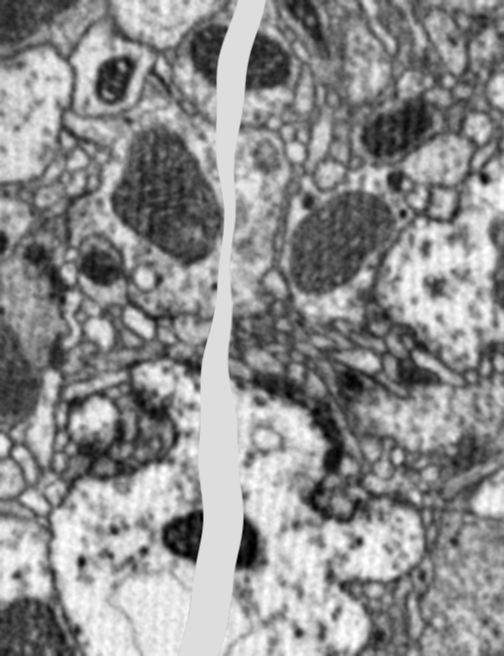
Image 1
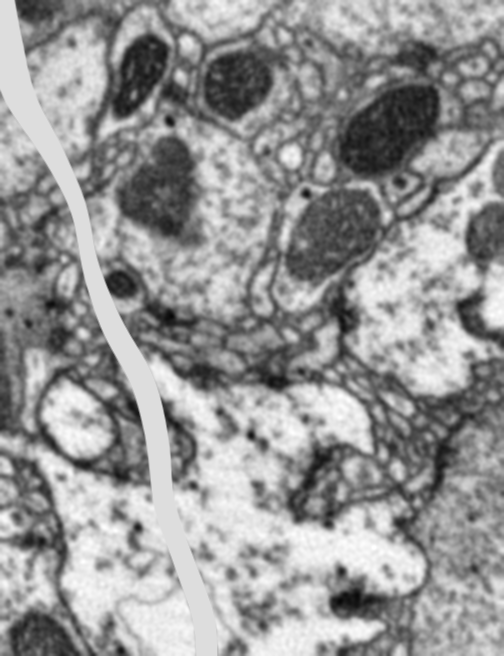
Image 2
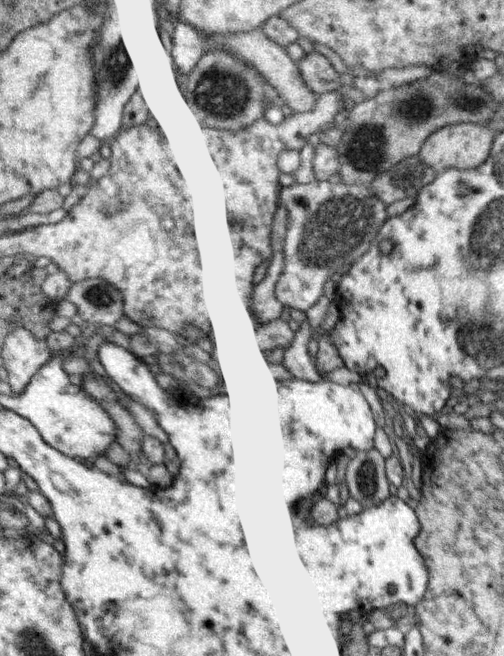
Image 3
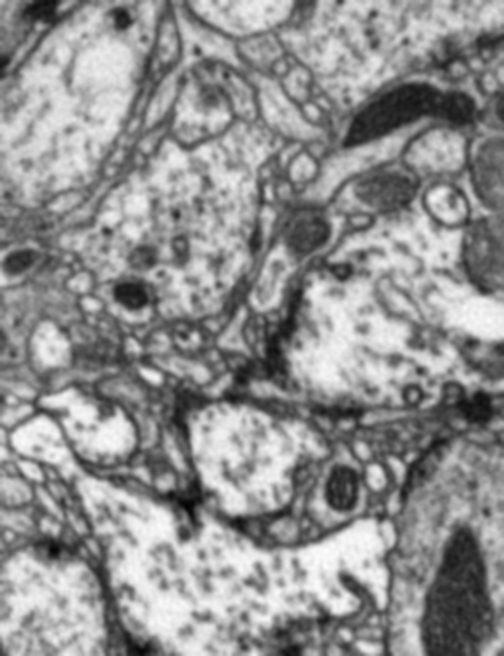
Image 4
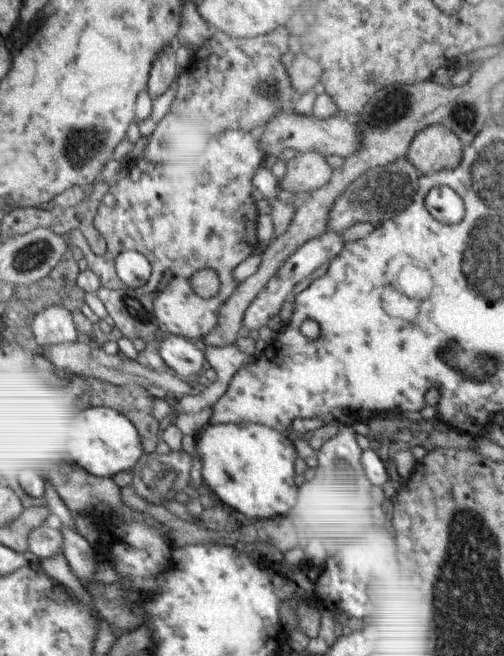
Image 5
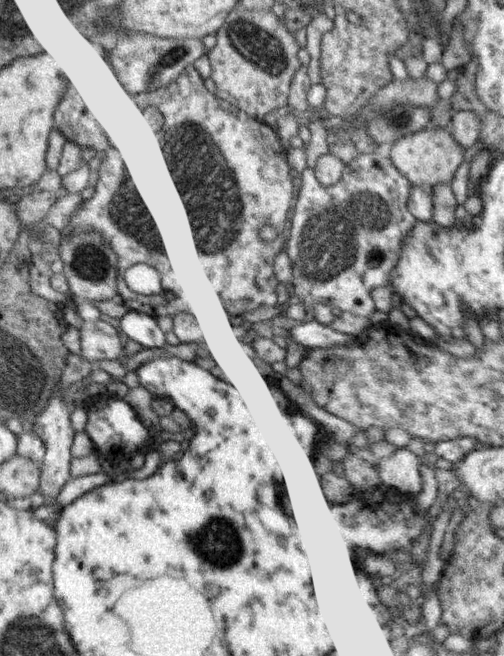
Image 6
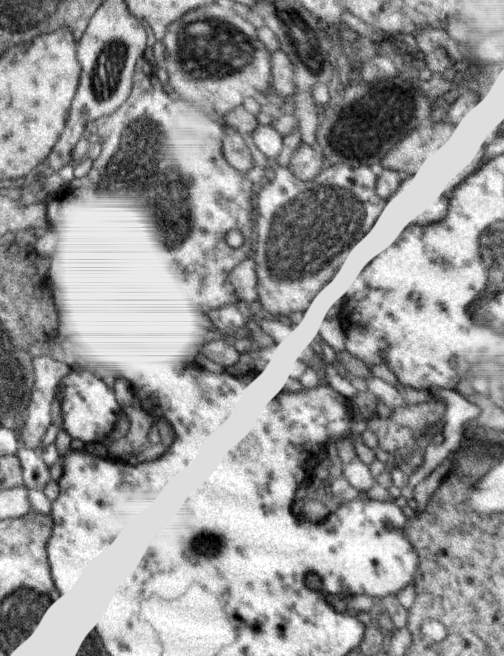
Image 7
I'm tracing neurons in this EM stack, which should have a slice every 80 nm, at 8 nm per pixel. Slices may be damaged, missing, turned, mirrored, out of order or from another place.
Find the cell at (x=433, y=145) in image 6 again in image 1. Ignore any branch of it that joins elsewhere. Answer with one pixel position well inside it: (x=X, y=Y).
(x=445, y=161)

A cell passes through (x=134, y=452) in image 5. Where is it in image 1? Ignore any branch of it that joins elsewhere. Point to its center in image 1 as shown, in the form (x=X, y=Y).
(x=94, y=424)

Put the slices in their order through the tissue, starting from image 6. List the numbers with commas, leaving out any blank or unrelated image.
6, 1, 7, 2, 3, 4, 5

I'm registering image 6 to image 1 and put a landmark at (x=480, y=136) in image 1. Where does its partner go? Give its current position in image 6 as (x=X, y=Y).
(x=476, y=131)

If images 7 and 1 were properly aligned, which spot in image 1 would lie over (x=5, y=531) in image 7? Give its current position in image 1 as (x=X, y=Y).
(x=7, y=544)

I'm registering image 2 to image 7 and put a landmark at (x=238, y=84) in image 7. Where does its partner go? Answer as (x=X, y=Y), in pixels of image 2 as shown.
(x=270, y=100)

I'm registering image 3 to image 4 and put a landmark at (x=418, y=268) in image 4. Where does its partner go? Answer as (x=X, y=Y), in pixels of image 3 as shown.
(x=429, y=256)

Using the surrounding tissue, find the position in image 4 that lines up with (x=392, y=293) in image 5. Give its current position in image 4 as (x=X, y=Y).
(x=388, y=294)

